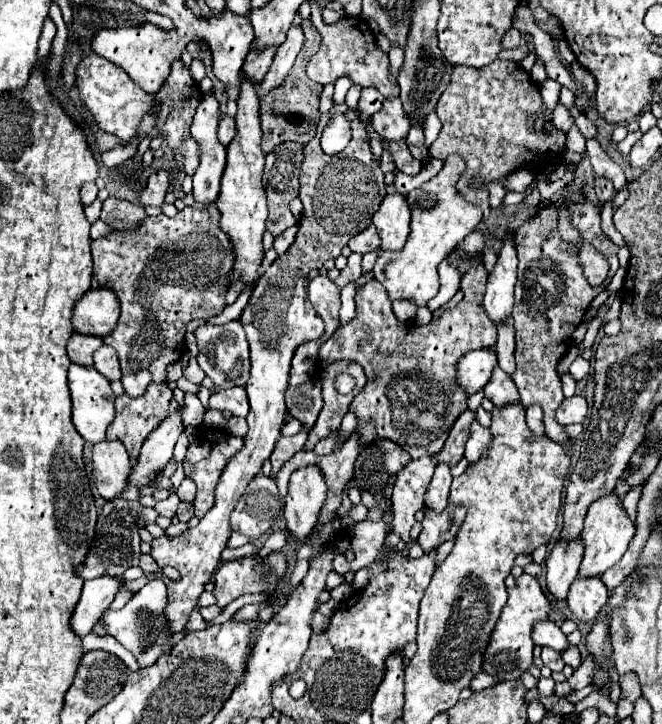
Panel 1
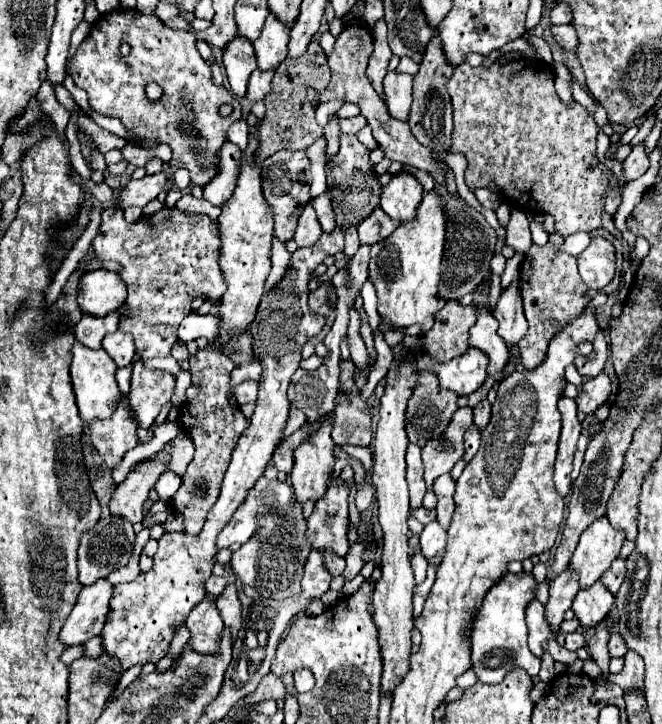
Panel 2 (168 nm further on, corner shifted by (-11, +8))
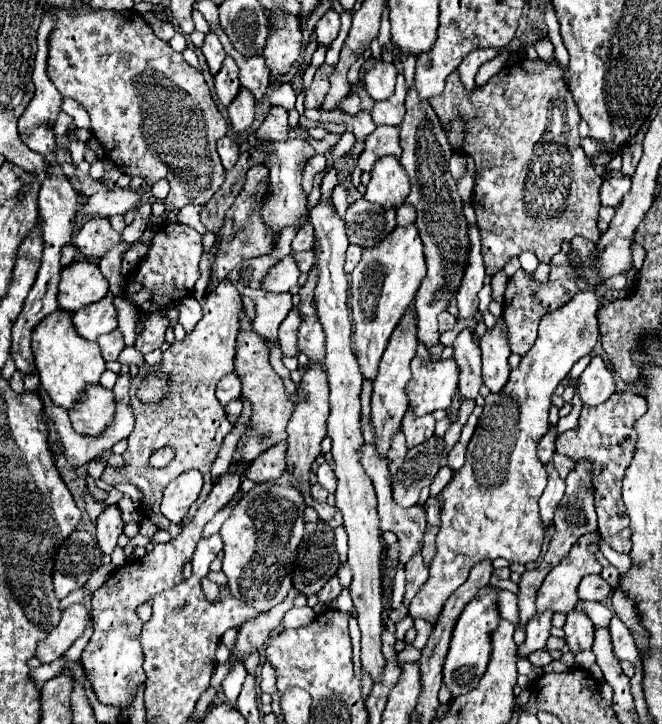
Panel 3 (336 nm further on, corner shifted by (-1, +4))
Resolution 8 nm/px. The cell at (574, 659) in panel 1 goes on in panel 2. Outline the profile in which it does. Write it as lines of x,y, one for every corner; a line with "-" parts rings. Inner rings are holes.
558,632
556,634
556,642
568,650
578,650
584,646
584,636
578,634
578,632
572,632
572,634
566,634
566,632

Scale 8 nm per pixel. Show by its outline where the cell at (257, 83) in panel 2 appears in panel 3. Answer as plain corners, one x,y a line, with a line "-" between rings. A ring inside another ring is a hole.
240,88
236,100
228,106
228,118
230,124
236,132
246,132
254,120
254,96
250,96
250,92
246,92
244,88

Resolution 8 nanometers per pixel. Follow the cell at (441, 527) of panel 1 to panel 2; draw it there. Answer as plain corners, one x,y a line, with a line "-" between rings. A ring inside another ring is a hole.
436,520
428,524
422,534
420,534
420,546
422,546
422,556
428,560
428,564
438,566
446,548
446,530
440,530

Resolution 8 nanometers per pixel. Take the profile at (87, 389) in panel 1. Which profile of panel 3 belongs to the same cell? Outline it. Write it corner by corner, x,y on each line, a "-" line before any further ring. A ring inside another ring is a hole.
58,310
46,320
42,320
32,334
32,352
36,354
36,368
40,372
40,384
48,392
54,404
62,406
64,410
74,408
74,404
82,398
82,392
90,386
100,384
100,376
106,370
106,362
100,354
96,342
88,342
80,338
72,326
70,312

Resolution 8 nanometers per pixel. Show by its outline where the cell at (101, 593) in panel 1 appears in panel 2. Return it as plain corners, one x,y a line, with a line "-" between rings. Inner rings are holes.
98,580
92,586
84,586
76,606
72,608
70,616
66,618
66,624
60,630
60,642
66,646
76,646
98,636
108,616
110,598
112,584
108,580

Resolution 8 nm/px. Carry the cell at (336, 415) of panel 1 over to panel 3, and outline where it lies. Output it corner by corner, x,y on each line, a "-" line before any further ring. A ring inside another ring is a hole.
278,442
274,446
270,446
268,450
264,450
246,470
246,478
254,480
254,482
264,482
264,480
278,480
282,478
284,470
286,470
286,460
284,460
284,452
286,452
286,442

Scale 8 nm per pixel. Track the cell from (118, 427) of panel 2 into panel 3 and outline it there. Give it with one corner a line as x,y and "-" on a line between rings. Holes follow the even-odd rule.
90,386
76,408
72,408
68,414
72,428
82,436
102,436
102,430
110,426
110,420
114,420
114,412
116,404
112,390

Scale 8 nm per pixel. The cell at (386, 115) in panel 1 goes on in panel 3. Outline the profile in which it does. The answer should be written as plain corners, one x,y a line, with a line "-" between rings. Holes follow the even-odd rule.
372,40
370,44
370,50
372,50
372,56
376,58
376,66
366,74
364,82
366,82
366,90
370,94
372,100
380,102
380,100
388,100
392,94
394,94
394,84
396,84
396,66
394,64
384,64
380,60
380,44
378,40

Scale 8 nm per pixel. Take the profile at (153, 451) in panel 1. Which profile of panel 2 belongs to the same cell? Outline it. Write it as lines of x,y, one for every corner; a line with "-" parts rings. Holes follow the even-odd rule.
162,452
156,454
148,464
140,462
128,474
128,478
116,486
110,500
110,514
124,518
126,522
132,524
140,522
144,518
142,504
164,470
166,470
166,456

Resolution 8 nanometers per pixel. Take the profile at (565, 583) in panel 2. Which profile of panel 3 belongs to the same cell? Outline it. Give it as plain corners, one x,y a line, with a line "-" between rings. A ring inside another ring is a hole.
552,612
534,614
526,624
526,642
518,648
518,656
528,656
534,650
546,648
550,628
552,628

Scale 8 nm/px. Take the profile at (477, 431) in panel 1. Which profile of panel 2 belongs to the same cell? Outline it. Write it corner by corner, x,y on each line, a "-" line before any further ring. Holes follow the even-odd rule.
488,400
478,402
472,412
474,412
474,422
476,422
476,426
478,426
480,430
486,428
486,422
488,422
488,418
490,418
490,402
488,402

